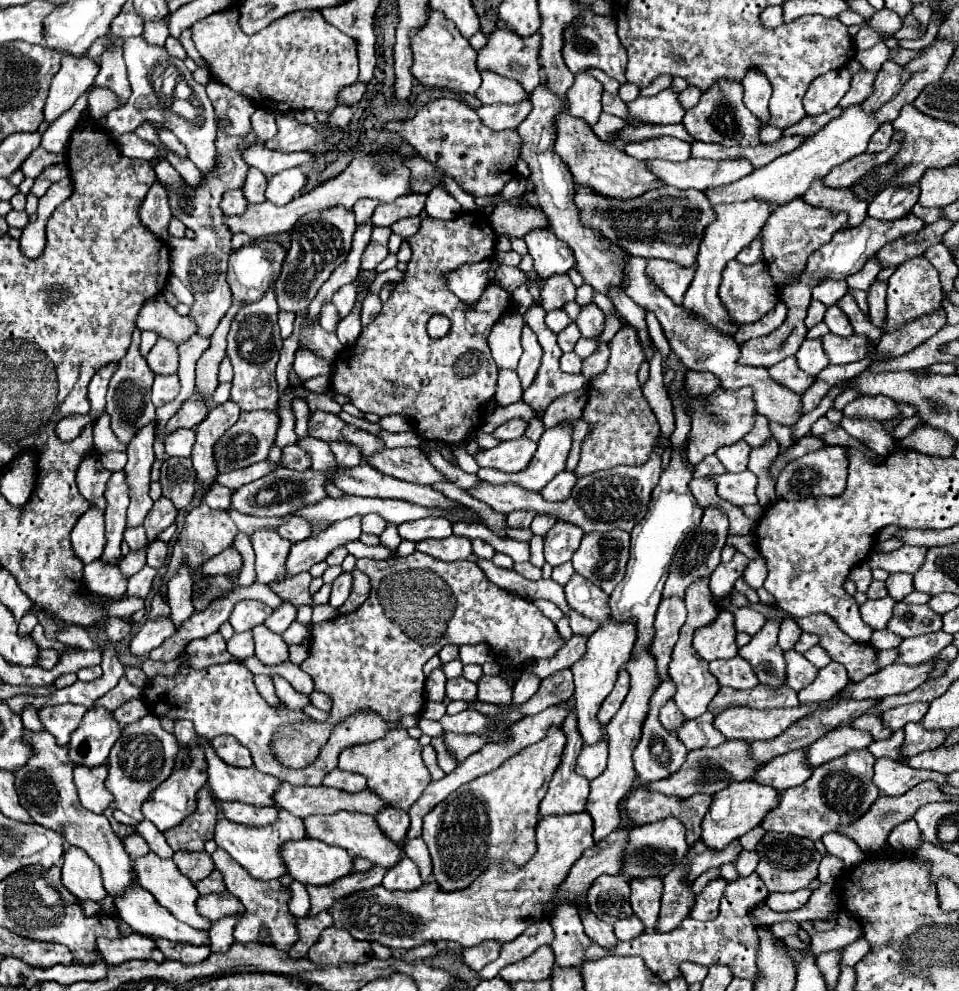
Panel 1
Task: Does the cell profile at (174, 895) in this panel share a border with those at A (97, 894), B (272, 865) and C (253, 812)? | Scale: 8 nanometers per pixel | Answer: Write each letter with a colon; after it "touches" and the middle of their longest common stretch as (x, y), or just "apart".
A: apart
B: apart
C: apart

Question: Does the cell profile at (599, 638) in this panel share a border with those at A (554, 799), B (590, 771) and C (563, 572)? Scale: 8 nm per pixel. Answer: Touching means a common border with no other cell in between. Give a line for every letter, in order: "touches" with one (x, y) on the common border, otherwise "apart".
A: touches (577, 725)
B: touches (595, 741)
C: apart

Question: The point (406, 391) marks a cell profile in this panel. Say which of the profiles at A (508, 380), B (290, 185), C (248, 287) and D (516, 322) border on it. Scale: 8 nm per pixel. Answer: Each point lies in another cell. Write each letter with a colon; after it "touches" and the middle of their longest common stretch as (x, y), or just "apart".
A: touches (495, 383)
B: apart
C: apart
D: touches (488, 336)

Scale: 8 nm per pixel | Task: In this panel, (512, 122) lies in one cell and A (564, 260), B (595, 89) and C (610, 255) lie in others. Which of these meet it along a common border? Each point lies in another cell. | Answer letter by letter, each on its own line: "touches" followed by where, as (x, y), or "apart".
A: apart
B: apart
C: touches (527, 115)

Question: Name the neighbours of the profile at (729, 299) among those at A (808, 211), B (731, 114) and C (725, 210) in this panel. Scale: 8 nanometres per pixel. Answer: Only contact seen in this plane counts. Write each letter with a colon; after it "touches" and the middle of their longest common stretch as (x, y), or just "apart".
A: touches (769, 273)
B: apart
C: touches (720, 298)

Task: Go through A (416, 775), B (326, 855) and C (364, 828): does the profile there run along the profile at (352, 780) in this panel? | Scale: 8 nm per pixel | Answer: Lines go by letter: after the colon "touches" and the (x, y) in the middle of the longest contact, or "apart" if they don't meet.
A: touches (354, 772)
B: apart
C: apart

